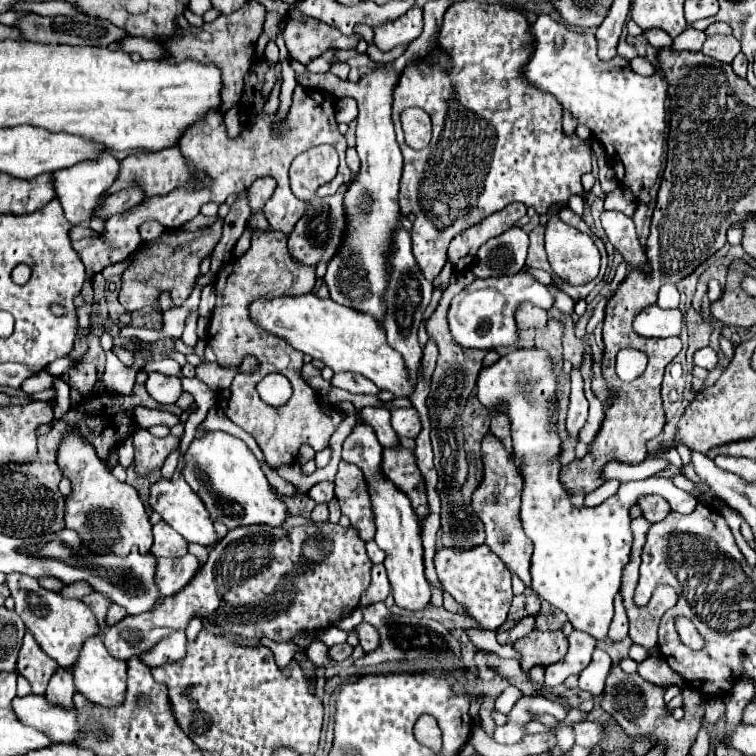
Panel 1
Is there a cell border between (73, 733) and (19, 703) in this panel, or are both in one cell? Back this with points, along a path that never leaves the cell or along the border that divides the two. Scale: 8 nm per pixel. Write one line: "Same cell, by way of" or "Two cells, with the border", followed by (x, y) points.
Same cell, by way of (70, 729)

